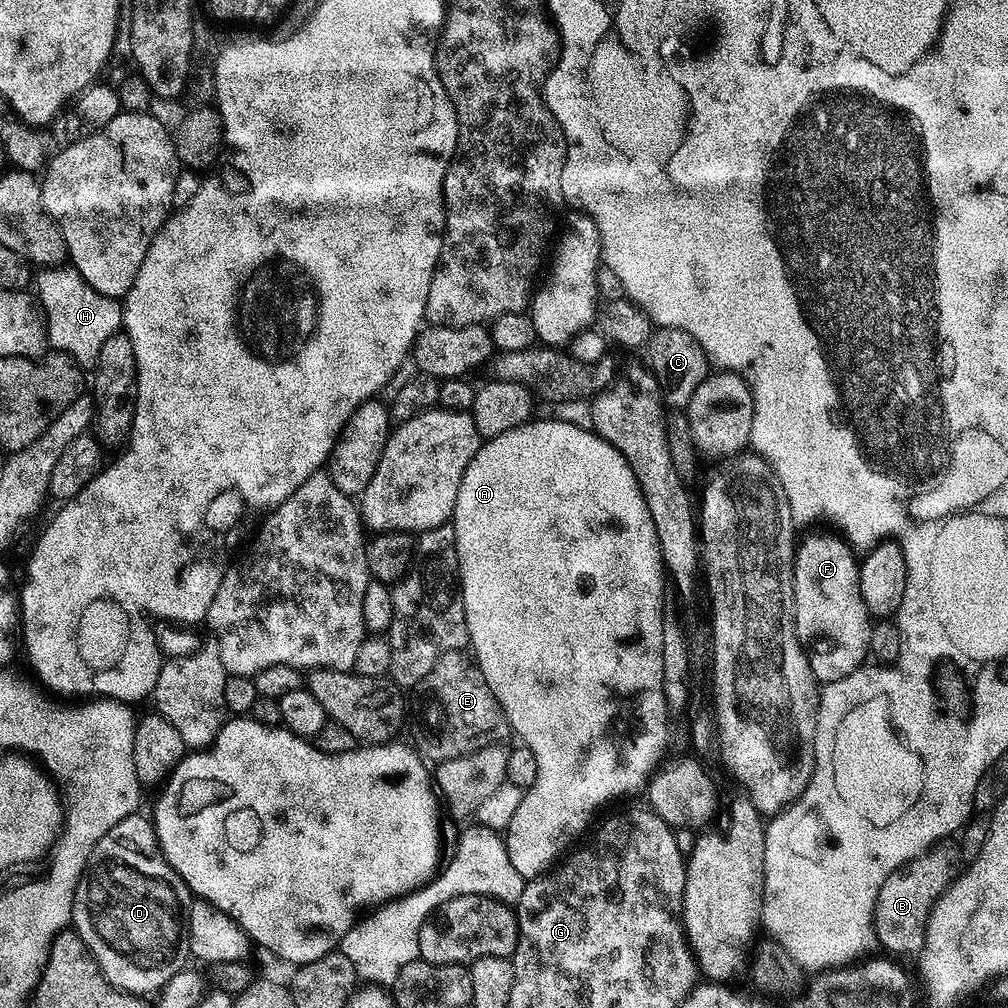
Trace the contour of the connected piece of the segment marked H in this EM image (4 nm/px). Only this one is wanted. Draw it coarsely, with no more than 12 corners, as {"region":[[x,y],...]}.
{"region":[[71,265],[34,288],[49,345],[93,365],[123,309]]}

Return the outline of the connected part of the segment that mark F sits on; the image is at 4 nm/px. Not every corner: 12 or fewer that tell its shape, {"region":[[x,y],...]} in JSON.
{"region":[[848,541],[794,548],[796,632],[824,684],[865,663],[873,626]]}

